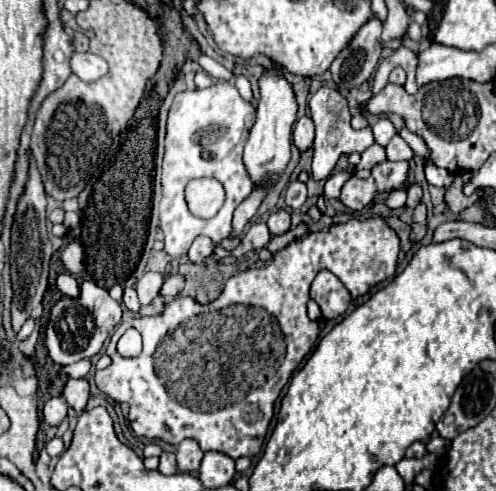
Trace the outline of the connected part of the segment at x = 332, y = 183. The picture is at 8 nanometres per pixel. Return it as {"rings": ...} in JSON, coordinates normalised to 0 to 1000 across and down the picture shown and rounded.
{"rings":[[[694,348],[665,356],[665,360],[657,365],[657,377],[653,377],[653,401],[657,401],[657,405],[681,405],[685,385],[690,385],[690,377],[694,377],[698,365],[702,365],[702,356],[698,356]]]}

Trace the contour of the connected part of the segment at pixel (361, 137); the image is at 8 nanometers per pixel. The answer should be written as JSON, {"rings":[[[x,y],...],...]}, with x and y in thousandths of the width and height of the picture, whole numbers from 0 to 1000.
{"rings":[[[649,173],[625,202],[625,230],[629,246],[637,255],[637,283],[633,283],[633,324],[629,324],[629,360],[633,365],[657,365],[665,348],[673,344],[685,316],[702,316],[710,308],[734,312],[746,295],[754,295],[750,267],[714,267],[706,259],[706,222],[702,202],[685,193],[677,177]]]}

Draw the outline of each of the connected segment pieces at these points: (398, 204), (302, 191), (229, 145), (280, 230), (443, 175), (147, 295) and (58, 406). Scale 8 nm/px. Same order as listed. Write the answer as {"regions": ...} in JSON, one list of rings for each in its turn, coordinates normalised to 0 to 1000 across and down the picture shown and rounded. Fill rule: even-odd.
{"regions":[[[[790,389],[778,405],[782,426],[810,426],[819,418],[819,393],[815,389]]],[[[605,365],[585,369],[577,385],[577,418],[589,426],[605,426],[613,409],[617,409],[617,373],[609,373]]],[[[440,165],[415,181],[367,185],[351,198],[335,255],[335,312],[327,332],[327,405],[323,466],[331,475],[335,515],[367,523],[379,515],[399,479],[444,495],[464,475],[464,450],[476,418],[508,393],[508,369],[488,332],[488,303],[508,255],[516,251],[516,218],[492,206],[480,181],[460,165]],[[395,360],[431,360],[456,385],[456,413],[427,446],[395,446],[371,409],[371,381]]],[[[573,426],[548,434],[540,446],[540,462],[548,479],[573,479],[585,466],[585,434]]],[[[855,328],[855,352],[859,352],[859,369],[875,381],[903,381],[915,365],[915,352],[903,352],[899,344],[871,336],[871,328]]],[[[315,552],[290,556],[274,576],[274,593],[278,593],[282,617],[286,621],[302,621],[319,605],[319,593],[323,593],[327,576],[331,576],[331,560],[327,556],[315,556]]],[[[105,809],[101,817],[93,817],[85,837],[89,857],[97,866],[121,866],[125,853],[133,853],[133,841],[137,841],[137,821],[125,809]]]]}

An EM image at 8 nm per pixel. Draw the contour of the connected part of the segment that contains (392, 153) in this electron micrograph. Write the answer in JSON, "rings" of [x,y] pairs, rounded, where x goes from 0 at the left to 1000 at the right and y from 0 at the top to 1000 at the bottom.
{"rings":[[[800,271],[776,301],[780,324],[786,328],[827,326],[833,308],[827,297]]]}

